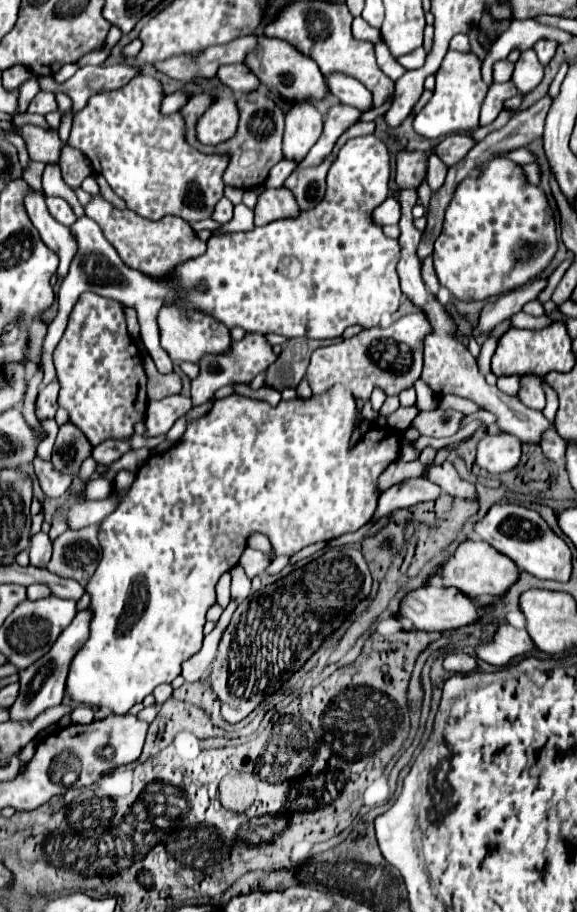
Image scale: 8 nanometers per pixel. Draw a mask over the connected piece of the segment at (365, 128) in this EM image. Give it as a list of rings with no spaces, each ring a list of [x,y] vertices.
[[[357,122],[355,126],[351,126],[343,136],[341,136],[341,140],[339,140],[339,144],[333,148],[335,150],[335,154],[339,152],[339,148],[349,140],[349,138],[355,138],[355,136],[363,136],[363,135],[369,135],[373,134],[375,131],[375,122]]]

